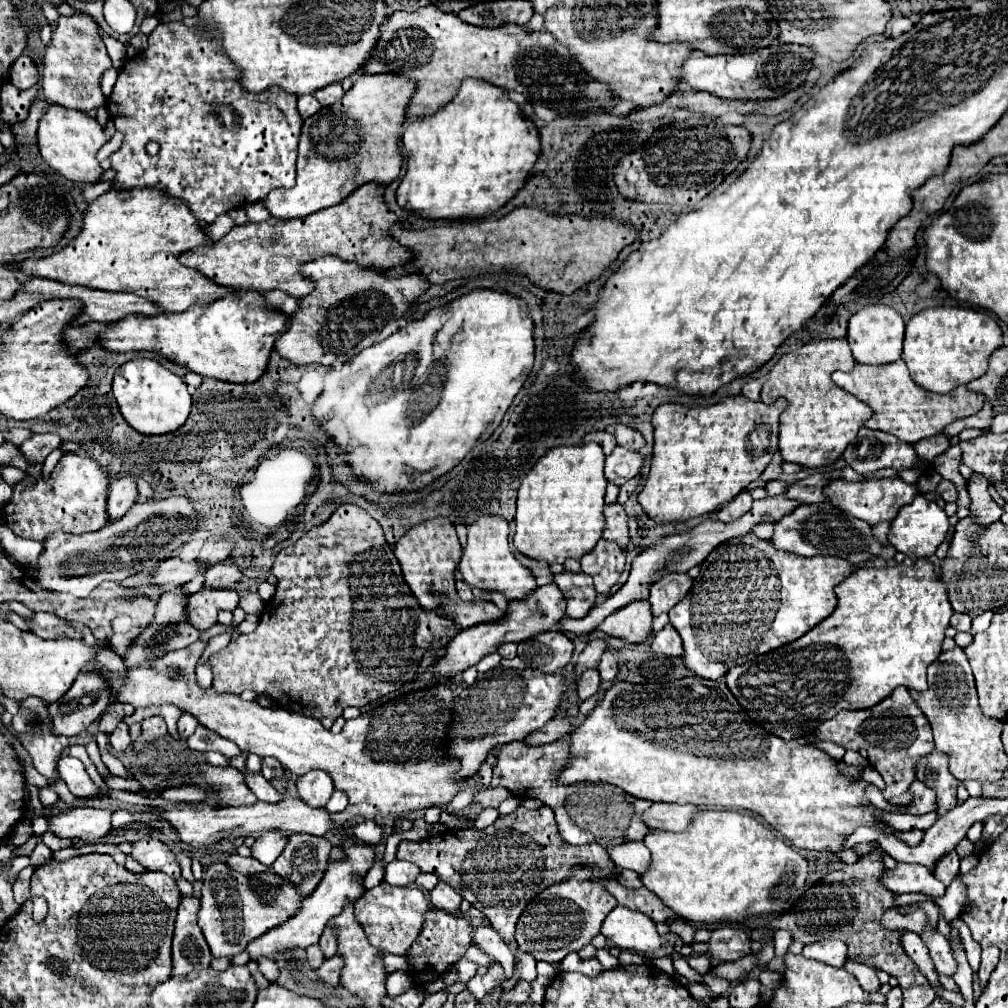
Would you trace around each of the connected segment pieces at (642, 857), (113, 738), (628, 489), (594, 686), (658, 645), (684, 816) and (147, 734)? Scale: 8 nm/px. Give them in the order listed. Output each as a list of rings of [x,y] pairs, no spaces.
[[[640,841],[606,847],[606,851],[608,851],[610,859],[614,861],[614,865],[620,869],[632,869],[636,873],[644,873],[650,865],[650,851]]]
[[[122,721],[122,723],[110,733],[110,745],[112,745],[116,751],[124,751],[130,743],[132,743],[132,739],[130,739],[130,735],[128,735],[128,725]]]
[[[634,477],[634,479],[630,479],[630,481],[626,481],[622,487],[620,487],[620,495],[618,495],[618,503],[620,505],[624,505],[626,503],[626,499],[638,489],[638,485],[640,485],[640,477]]]
[[[588,669],[582,673],[582,677],[578,679],[578,697],[580,701],[590,699],[600,687],[600,675],[596,673],[596,669]]]
[[[666,625],[658,631],[652,639],[652,651],[662,653],[666,657],[680,657],[682,655],[682,639],[672,625]]]
[[[652,803],[648,811],[642,813],[642,821],[652,829],[664,831],[682,831],[688,827],[694,813],[700,807],[696,805],[668,805],[668,803]]]
[[[154,715],[154,717],[148,717],[142,721],[142,733],[140,737],[134,741],[134,753],[140,753],[146,745],[152,745],[156,743],[160,737],[166,735],[166,723],[162,717]]]

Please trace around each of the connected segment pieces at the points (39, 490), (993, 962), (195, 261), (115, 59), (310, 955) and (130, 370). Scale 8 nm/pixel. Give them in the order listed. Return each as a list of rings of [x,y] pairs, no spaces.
[[[64,453],[48,477],[26,475],[14,487],[10,501],[2,507],[2,521],[12,529],[14,535],[34,541],[44,541],[54,531],[66,531],[74,535],[98,531],[108,523],[106,497],[108,479],[100,465],[90,457],[76,453]]]
[[[986,947],[982,949],[982,965],[980,965],[980,971],[978,971],[978,977],[980,977],[980,987],[984,989],[984,985],[988,983],[988,977],[990,973],[996,969],[998,965],[998,955],[1000,951],[996,947]]]
[[[366,183],[340,205],[316,211],[304,219],[270,217],[262,223],[248,223],[244,227],[236,225],[218,243],[190,249],[188,267],[198,269],[218,285],[236,291],[284,289],[288,295],[302,299],[312,291],[312,287],[300,273],[300,265],[314,261],[316,257],[336,255],[346,261],[382,269],[406,265],[414,255],[392,237],[390,231],[396,223],[398,217],[386,207],[382,187],[376,183]]]
[[[100,29],[100,37],[104,39],[104,45],[106,45],[106,49],[108,49],[108,55],[110,55],[114,67],[120,69],[120,65],[124,65],[124,61],[128,59],[128,57],[126,57],[126,45],[120,43],[120,41],[116,41],[116,39],[112,39],[112,37],[110,37],[108,33],[104,33],[102,29]]]
[[[312,945],[310,949],[306,949],[306,959],[308,959],[310,965],[314,965],[314,969],[318,969],[322,965],[322,961],[324,961],[320,945]]]
[[[136,357],[120,365],[120,369],[116,369],[114,373],[112,389],[122,417],[130,427],[134,427],[142,435],[174,433],[186,423],[190,415],[192,397],[186,389],[186,383],[154,359]]]

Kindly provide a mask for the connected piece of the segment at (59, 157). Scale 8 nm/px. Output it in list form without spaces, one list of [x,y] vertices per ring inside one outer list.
[[[50,105],[48,113],[44,113],[38,125],[38,151],[42,159],[66,179],[76,183],[92,185],[102,179],[104,169],[100,167],[96,153],[106,141],[108,137],[104,133],[104,127],[96,121],[96,117],[90,117],[88,113],[76,113],[60,105]]]

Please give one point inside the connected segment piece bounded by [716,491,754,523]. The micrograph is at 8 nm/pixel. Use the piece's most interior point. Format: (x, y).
(737, 507)

